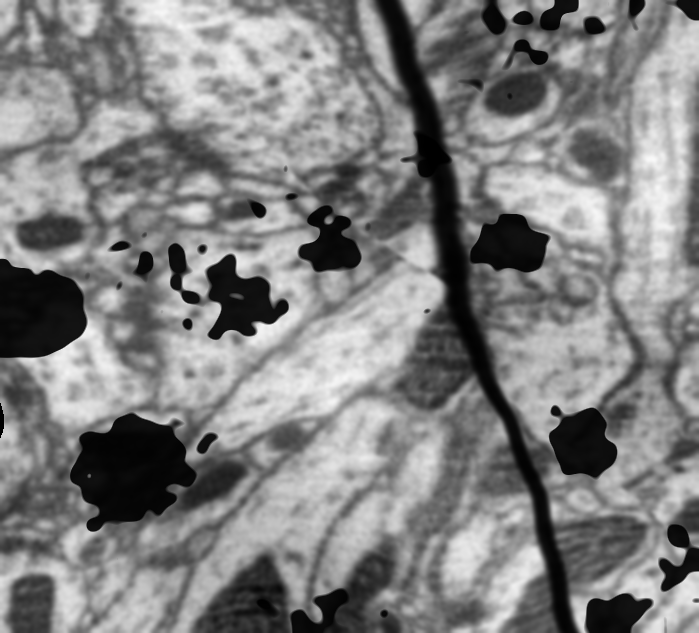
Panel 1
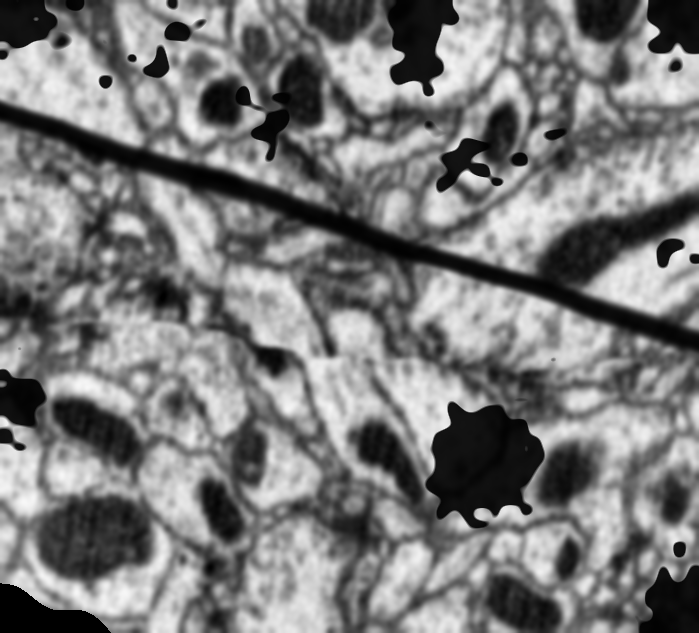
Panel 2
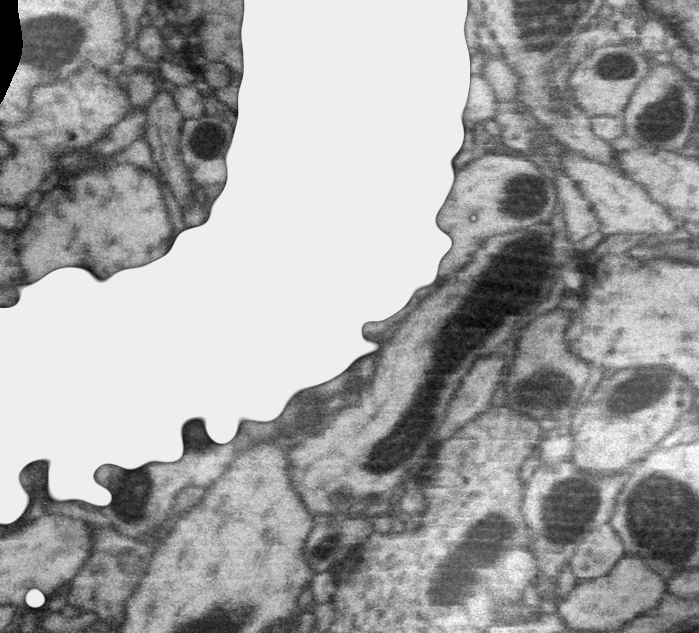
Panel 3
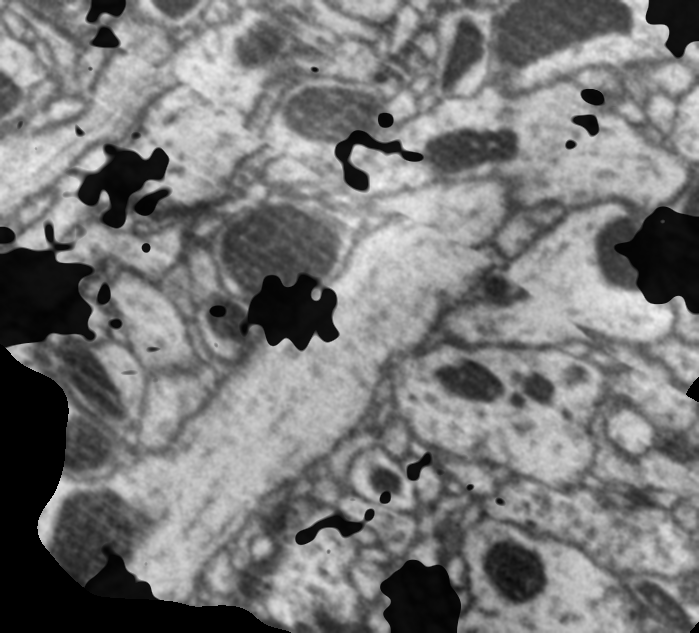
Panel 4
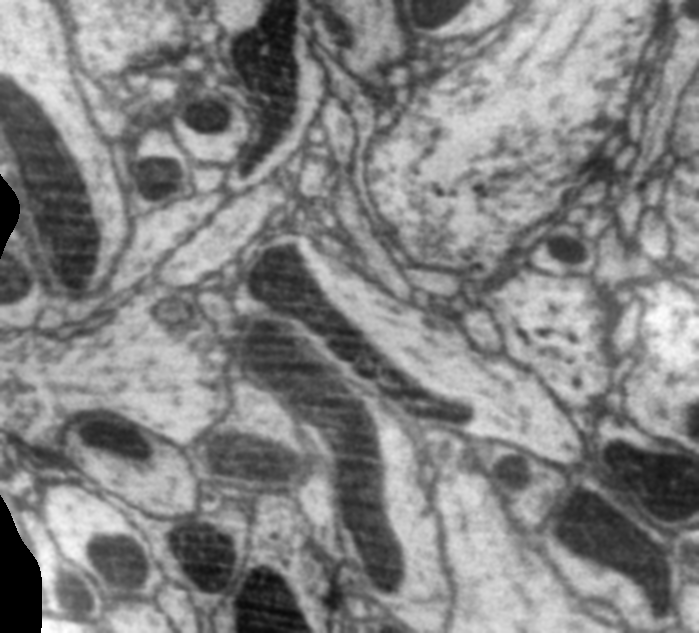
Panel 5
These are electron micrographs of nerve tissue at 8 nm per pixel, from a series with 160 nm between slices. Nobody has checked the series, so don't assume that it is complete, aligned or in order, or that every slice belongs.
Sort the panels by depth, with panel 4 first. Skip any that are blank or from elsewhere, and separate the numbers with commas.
4, 1, 5, 3, 2

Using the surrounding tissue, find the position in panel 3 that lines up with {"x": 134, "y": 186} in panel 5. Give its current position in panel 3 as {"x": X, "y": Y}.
{"x": 678, "y": 126}

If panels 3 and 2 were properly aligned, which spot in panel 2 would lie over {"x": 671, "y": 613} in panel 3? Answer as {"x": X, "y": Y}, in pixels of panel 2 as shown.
{"x": 9, "y": 536}

